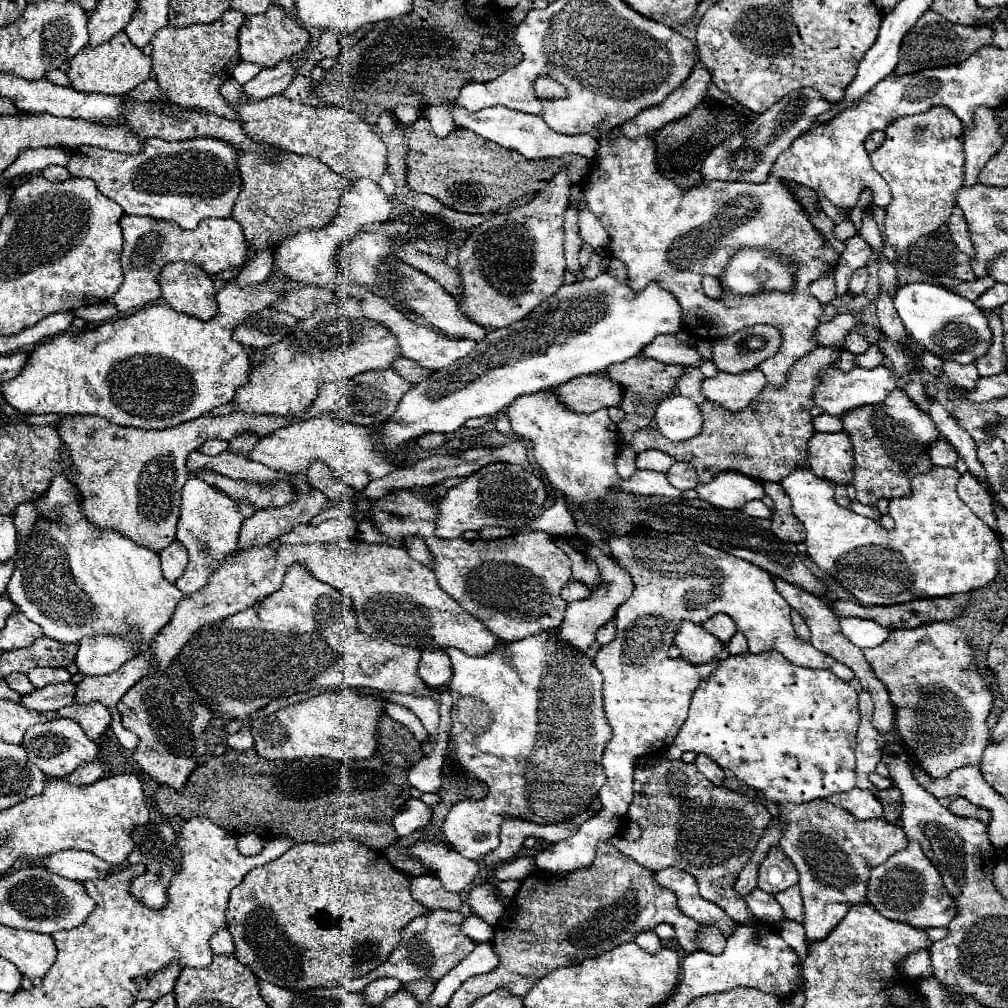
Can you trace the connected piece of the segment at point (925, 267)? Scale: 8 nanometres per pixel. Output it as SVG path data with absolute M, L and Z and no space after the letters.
M932 233L920 237L910 249L910 265L926 273L928 277L954 277L960 281L974 281L976 275L970 267L970 257L956 251L958 245L948 233Z

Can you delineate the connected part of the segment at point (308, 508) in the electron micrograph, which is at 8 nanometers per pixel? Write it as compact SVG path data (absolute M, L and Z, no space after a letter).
M312 489L312 493L298 493L296 499L284 507L260 509L254 513L254 517L242 523L238 549L268 545L272 539L290 533L296 525L310 523L314 515L322 513L328 507L328 497L322 491Z

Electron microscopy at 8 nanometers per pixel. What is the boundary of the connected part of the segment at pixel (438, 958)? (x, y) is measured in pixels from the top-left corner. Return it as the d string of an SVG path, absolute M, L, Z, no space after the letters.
M436 910L426 915L414 918L410 925L406 926L400 945L390 953L390 957L376 967L372 973L360 979L350 979L346 989L350 991L362 991L364 985L380 979L380 977L394 977L402 983L410 983L414 979L440 979L448 973L448 969L456 967L474 947L476 943L470 941L466 935L460 933L460 925L464 921L464 915L459 911Z

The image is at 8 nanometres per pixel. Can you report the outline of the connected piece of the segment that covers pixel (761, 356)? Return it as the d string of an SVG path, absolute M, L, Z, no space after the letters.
M754 325L714 341L714 365L724 373L744 373L772 357L780 347L780 333L770 325Z

